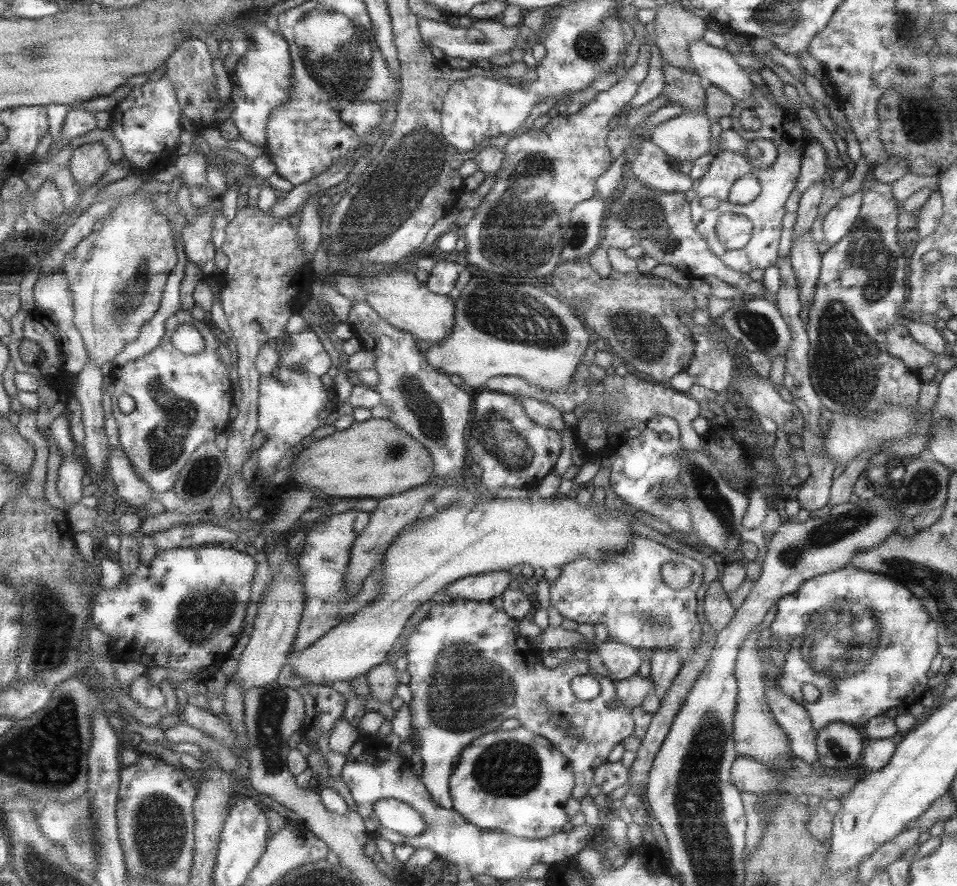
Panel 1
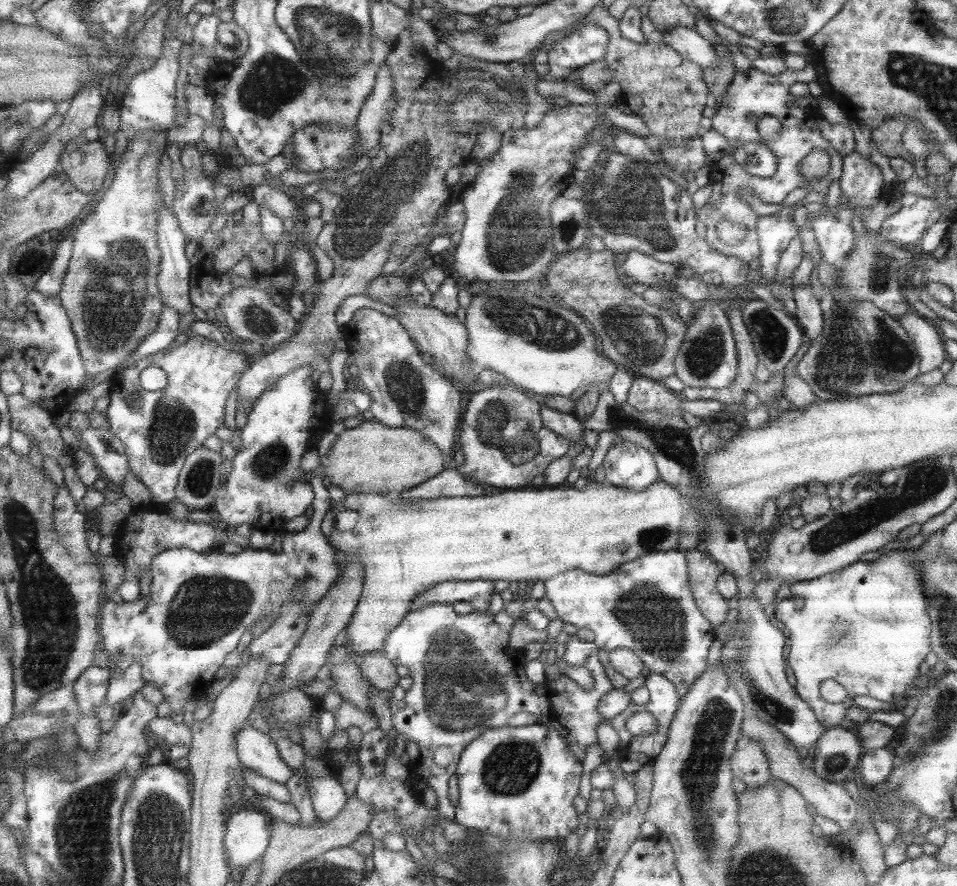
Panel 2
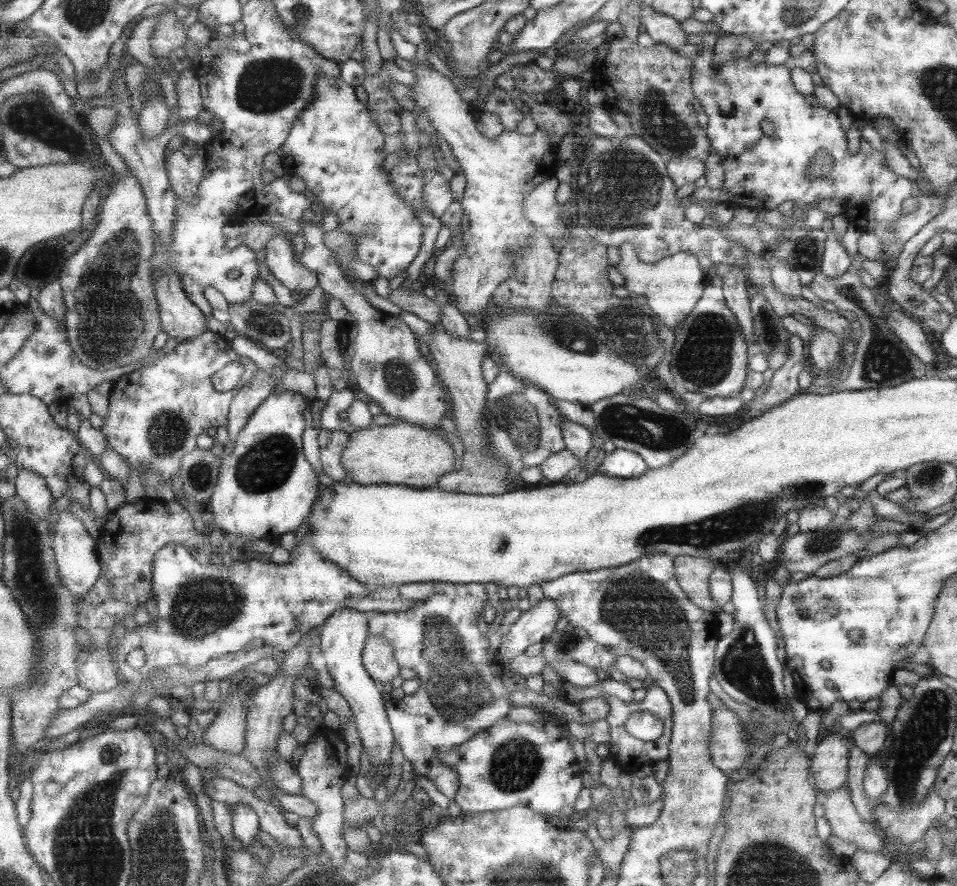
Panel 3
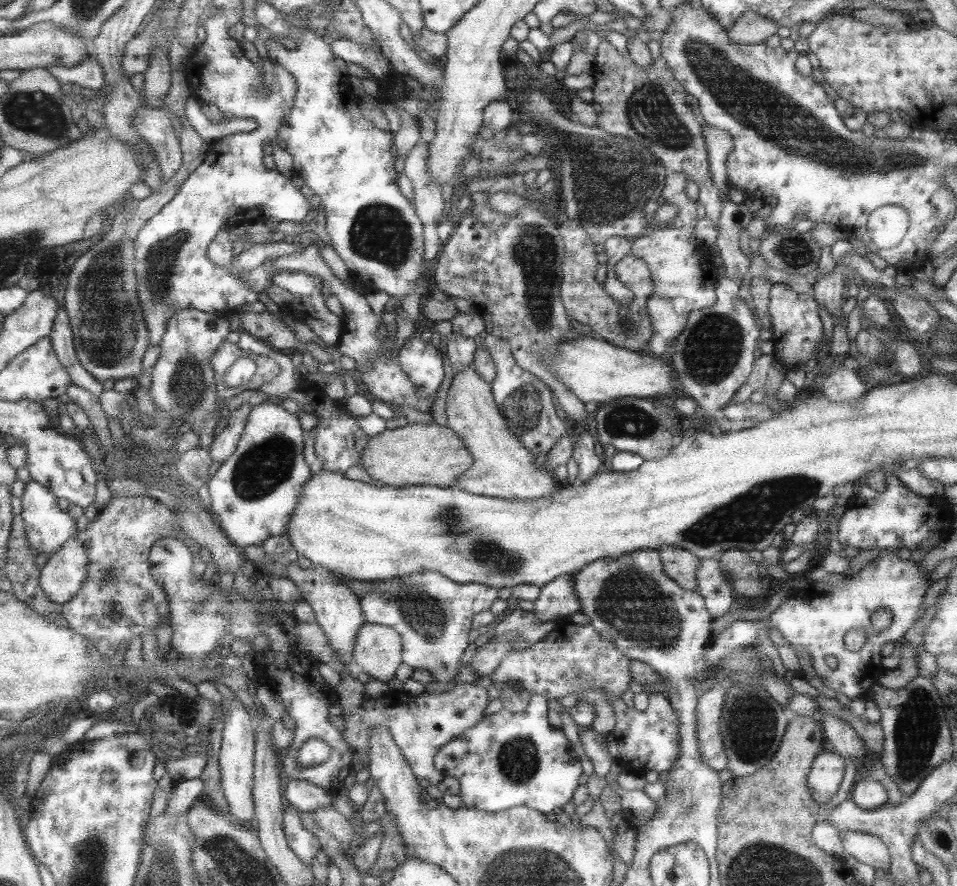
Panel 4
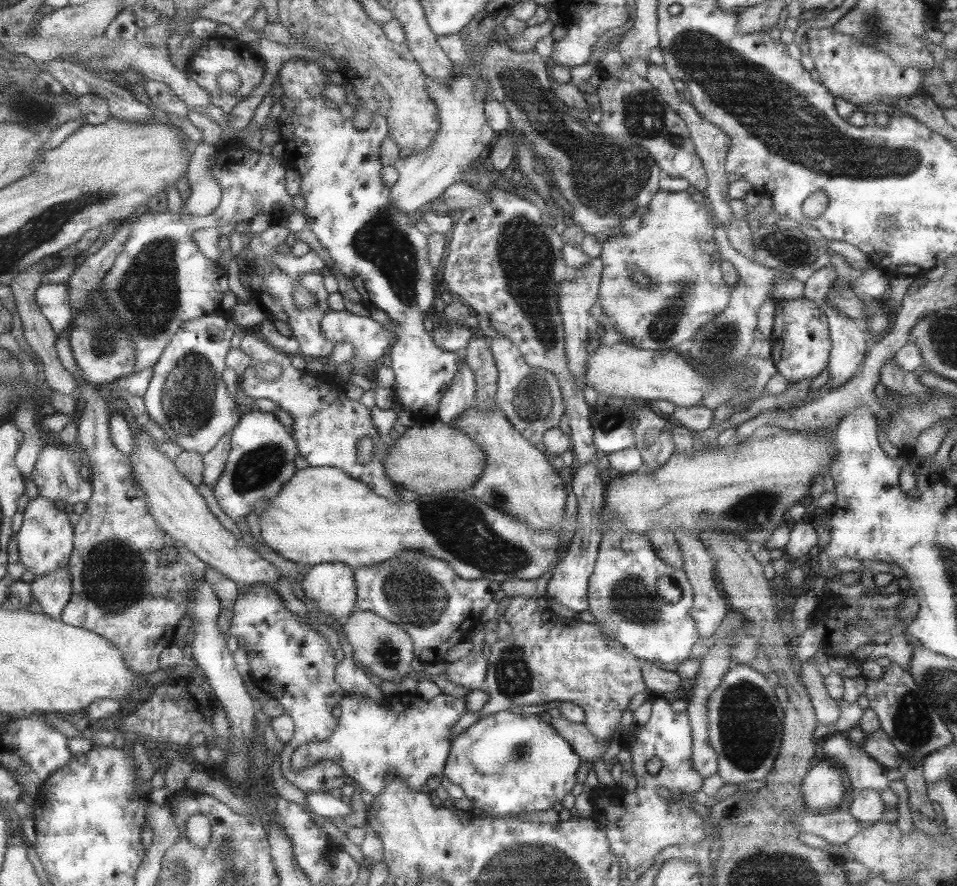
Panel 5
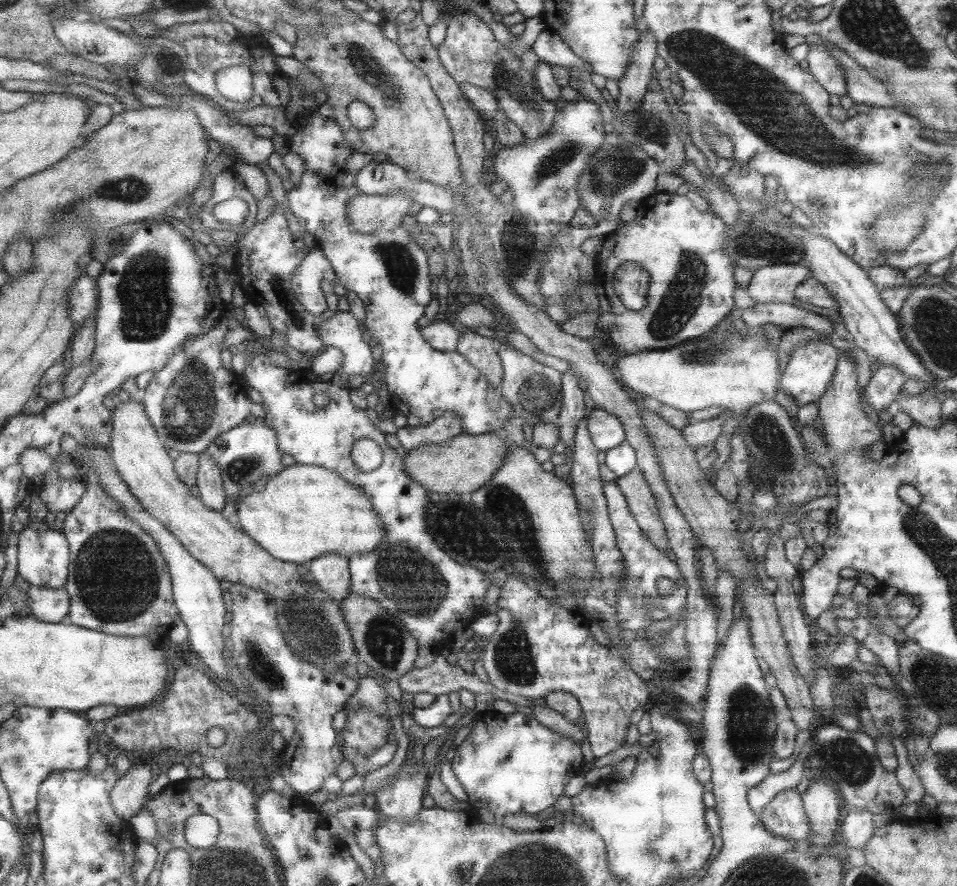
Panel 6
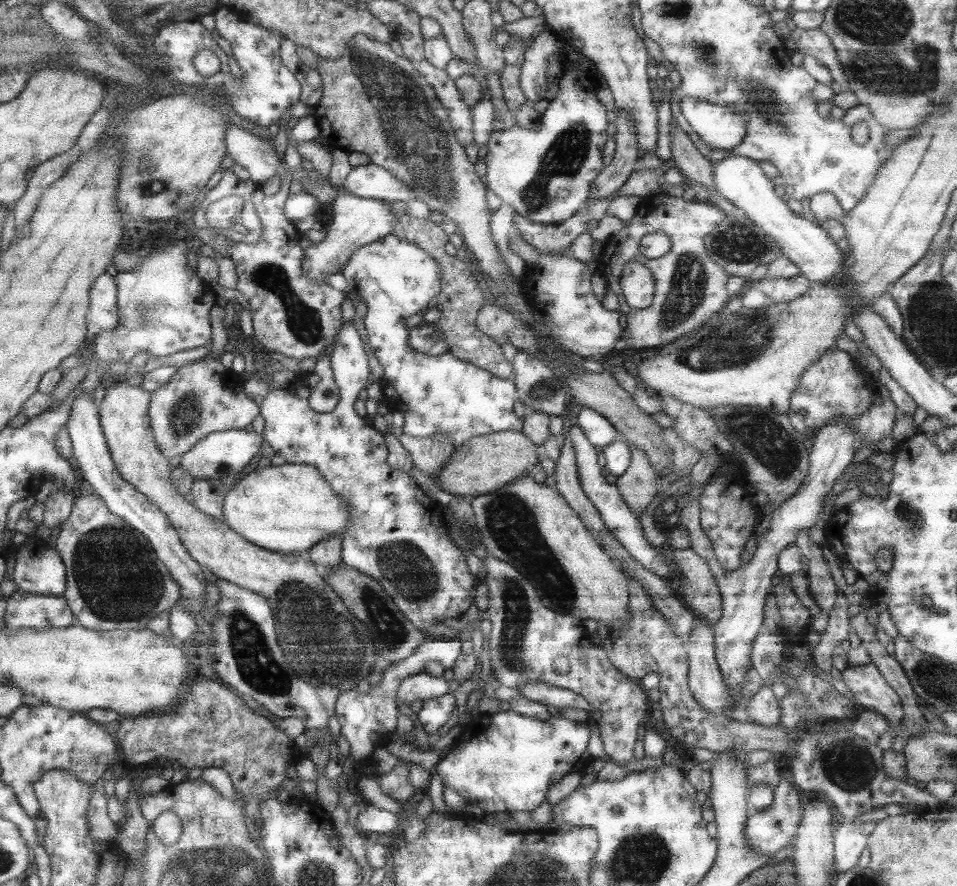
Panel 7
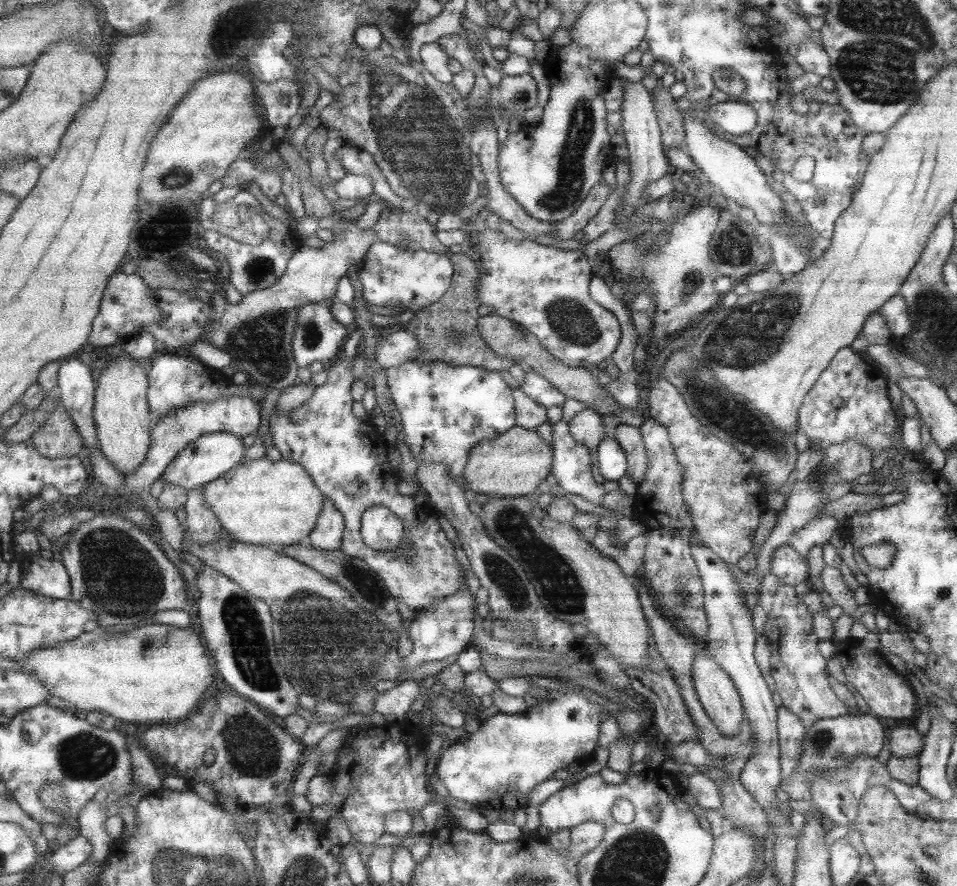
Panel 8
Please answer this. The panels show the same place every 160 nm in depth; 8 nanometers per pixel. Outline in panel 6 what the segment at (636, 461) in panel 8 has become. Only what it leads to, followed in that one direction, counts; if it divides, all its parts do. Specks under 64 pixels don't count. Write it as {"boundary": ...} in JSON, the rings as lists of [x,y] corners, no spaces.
{"boundary":[[[637,468],[613,482],[625,497],[629,512],[641,532],[661,553],[669,550],[663,523],[659,520],[655,497]]]}

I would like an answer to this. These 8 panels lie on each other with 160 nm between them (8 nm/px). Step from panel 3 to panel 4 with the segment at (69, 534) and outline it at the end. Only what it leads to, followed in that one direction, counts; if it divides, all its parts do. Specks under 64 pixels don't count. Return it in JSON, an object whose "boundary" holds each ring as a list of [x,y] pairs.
{"boundary":[[[74,536],[63,549],[48,557],[42,570],[42,589],[55,604],[64,605],[81,592],[88,564],[87,546]]]}

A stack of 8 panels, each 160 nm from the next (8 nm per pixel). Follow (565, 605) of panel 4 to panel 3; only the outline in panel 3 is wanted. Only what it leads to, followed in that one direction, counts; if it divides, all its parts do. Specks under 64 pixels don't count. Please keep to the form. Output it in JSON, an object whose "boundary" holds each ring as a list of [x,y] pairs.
{"boundary":[[[549,597],[539,599],[528,610],[521,611],[501,639],[496,651],[497,659],[506,662],[524,652],[529,644],[546,640],[559,620],[560,612],[556,602]]]}

